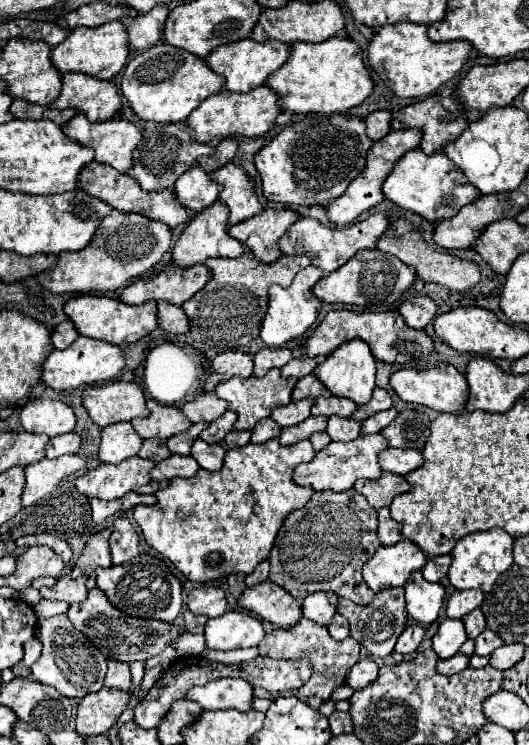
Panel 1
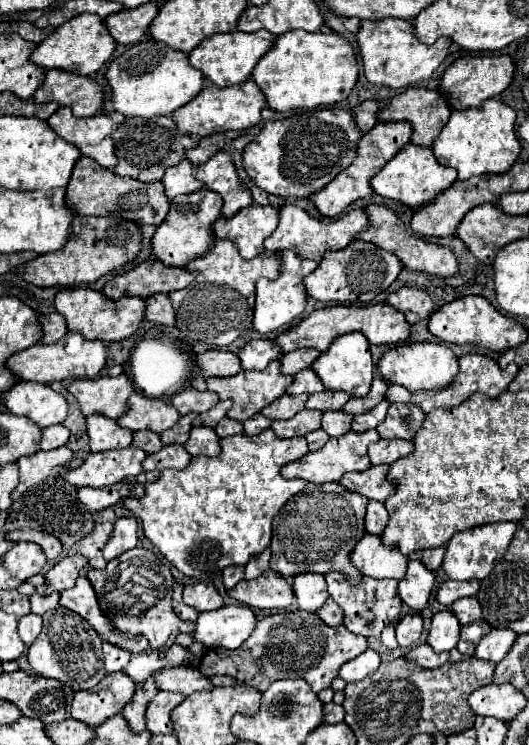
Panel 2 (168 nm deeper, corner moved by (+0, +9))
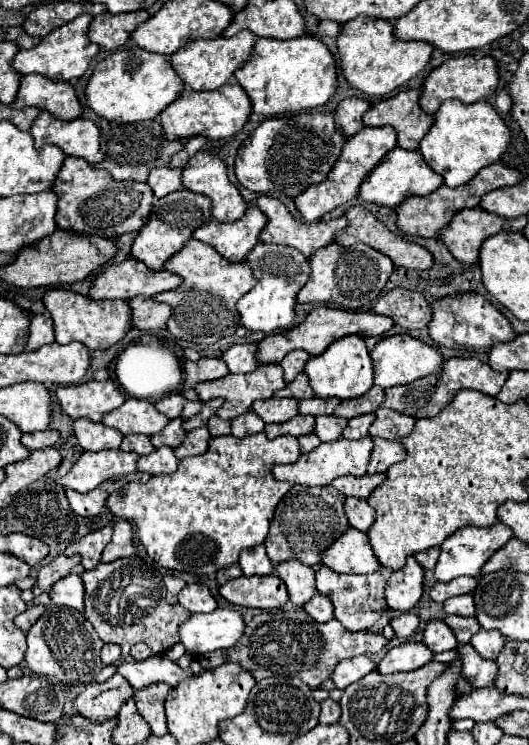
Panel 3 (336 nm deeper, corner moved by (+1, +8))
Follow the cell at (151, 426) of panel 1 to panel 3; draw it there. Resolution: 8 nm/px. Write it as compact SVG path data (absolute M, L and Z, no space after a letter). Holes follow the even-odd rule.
M125 399L125 403L119 409L109 411L101 419L101 423L113 429L119 429L123 435L129 435L129 433L153 435L161 431L169 423L169 419L165 419L165 415L155 411L155 405L149 401Z

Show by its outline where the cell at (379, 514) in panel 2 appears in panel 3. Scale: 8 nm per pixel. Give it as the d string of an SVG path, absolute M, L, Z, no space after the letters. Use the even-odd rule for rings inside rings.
M353 497L345 499L345 515L349 519L349 525L359 531L367 531L375 519L369 503L363 499L353 499Z

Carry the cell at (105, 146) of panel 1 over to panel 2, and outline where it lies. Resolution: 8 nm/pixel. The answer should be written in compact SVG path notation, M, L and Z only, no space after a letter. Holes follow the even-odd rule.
M62 108L48 118L48 124L58 136L78 146L84 156L96 160L100 166L114 168L118 164L112 140L112 132L118 124L110 120L110 116L96 114L90 118L78 118L68 108Z

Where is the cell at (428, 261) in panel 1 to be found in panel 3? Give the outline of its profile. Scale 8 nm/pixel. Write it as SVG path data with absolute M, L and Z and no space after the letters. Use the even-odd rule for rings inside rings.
M353 205L353 207L349 207L349 209L345 211L345 219L347 219L347 227L335 235L335 241L337 241L339 245L353 245L353 243L357 243L357 241L359 241L359 243L365 243L365 245L377 249L379 253L387 255L397 267L429 269L429 267L433 265L433 257L431 257L431 253L429 253L425 247L415 245L415 243L411 243L411 241L405 241L403 237L397 237L395 233L391 233L391 231L389 231L381 221L377 221L377 219L373 217L373 213L369 213L363 205Z

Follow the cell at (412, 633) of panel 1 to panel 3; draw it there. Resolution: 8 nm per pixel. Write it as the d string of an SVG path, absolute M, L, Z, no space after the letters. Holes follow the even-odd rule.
M401 613L401 615L395 615L395 617L389 621L389 625L393 627L395 637L401 639L401 641L405 641L405 639L417 629L419 617L417 617L415 613Z

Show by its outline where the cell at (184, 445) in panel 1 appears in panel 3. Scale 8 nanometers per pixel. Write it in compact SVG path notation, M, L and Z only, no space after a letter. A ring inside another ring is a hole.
M181 417L171 419L163 431L151 435L153 447L163 447L163 445L167 445L167 447L173 447L173 449L175 449L177 445L181 445L183 439L185 439L185 431L181 429L181 421L183 421Z

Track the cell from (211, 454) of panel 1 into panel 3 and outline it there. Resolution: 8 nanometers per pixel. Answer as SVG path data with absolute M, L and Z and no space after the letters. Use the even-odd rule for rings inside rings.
M199 427L199 429L189 431L185 441L173 449L175 457L183 459L183 457L193 457L193 455L205 453L205 449L209 447L209 439L211 439L211 435L209 435L207 427Z

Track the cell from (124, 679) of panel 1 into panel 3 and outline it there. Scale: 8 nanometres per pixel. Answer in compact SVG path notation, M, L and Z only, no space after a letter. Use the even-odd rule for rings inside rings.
M105 643L101 649L101 661L103 665L115 665L121 659L121 647L113 645L113 643Z

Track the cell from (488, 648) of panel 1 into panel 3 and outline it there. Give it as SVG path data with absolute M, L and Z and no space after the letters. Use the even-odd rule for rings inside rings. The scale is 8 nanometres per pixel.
M445 615L443 617L443 621L453 629L453 633L455 633L455 637L457 637L457 641L461 643L461 645L465 645L465 643L469 643L471 641L471 637L481 629L481 625L477 623L477 619L475 617L459 617L459 615Z

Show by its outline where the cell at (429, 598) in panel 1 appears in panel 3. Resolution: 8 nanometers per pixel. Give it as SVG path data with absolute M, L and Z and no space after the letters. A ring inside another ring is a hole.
M415 557L407 559L401 571L391 573L385 585L385 601L393 611L409 611L423 593L423 567Z

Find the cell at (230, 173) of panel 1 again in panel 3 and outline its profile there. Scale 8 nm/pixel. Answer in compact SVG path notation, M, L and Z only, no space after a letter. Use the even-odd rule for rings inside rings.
M195 153L183 167L181 183L185 189L209 197L213 203L213 217L223 223L241 219L247 209L239 189L227 177L225 163L211 153Z

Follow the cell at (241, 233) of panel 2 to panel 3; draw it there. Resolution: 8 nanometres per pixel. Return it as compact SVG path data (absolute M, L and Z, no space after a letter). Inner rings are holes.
M249 207L235 223L221 223L217 219L207 221L203 227L193 231L193 239L211 245L225 259L239 263L253 249L253 245L257 245L265 223L265 215L257 207Z

